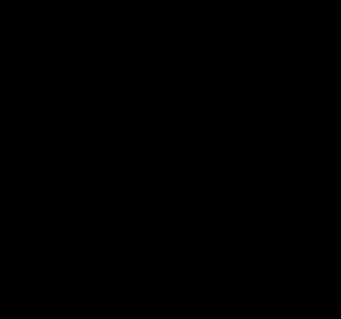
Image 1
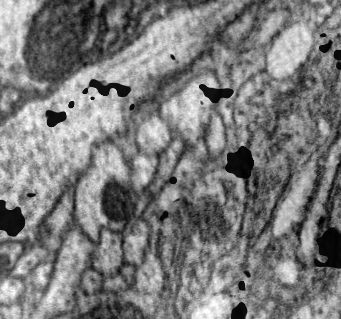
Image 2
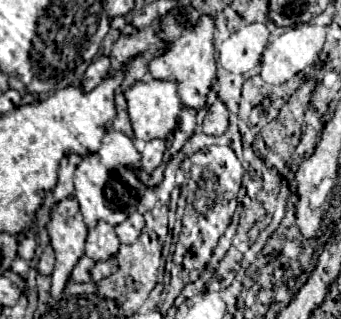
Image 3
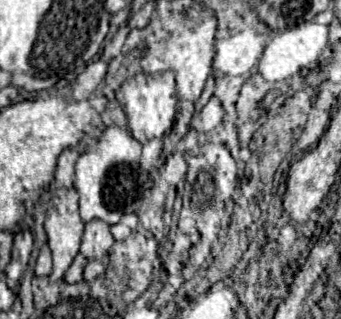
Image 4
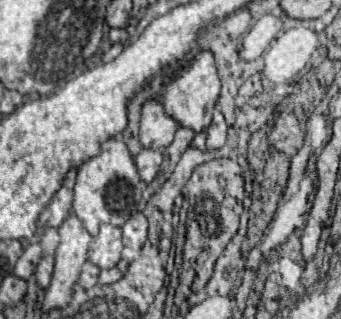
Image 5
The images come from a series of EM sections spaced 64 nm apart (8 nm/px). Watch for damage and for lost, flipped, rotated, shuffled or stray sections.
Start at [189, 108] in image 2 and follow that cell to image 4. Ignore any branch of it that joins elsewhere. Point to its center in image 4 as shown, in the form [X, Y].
[181, 34]

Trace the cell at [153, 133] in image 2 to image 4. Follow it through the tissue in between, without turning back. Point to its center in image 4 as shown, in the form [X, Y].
[149, 104]

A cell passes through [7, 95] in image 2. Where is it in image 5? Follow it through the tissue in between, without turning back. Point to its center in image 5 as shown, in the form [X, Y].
[11, 101]

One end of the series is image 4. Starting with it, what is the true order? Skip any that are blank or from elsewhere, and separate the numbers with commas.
4, 3, 5, 2

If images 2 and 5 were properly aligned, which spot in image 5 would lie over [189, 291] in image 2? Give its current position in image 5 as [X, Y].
[193, 291]

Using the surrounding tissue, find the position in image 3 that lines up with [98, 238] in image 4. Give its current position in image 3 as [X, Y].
[102, 238]

